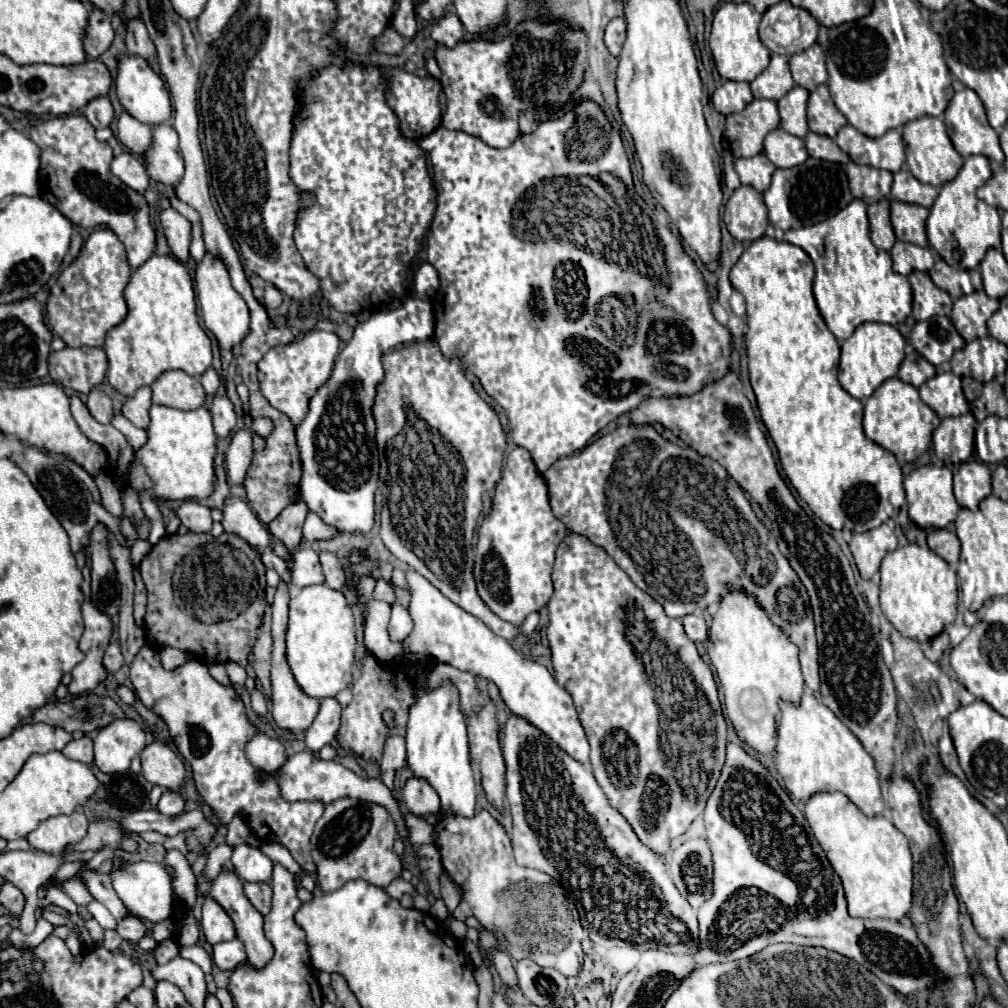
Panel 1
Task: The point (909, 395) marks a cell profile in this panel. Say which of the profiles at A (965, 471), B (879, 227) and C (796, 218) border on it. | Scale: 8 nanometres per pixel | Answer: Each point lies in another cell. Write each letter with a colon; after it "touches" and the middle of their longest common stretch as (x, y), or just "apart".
A: apart
B: apart
C: apart

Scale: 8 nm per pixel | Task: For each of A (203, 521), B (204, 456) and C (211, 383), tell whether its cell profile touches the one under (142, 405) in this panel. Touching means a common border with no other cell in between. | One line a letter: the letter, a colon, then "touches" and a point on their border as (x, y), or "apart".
A: apart
B: touches (149, 416)
C: apart

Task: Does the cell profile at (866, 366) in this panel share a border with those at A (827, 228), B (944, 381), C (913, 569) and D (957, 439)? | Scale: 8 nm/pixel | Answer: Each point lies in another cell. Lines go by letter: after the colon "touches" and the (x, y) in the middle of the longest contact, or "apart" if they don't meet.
A: touches (873, 322)
B: apart
C: apart
D: apart

